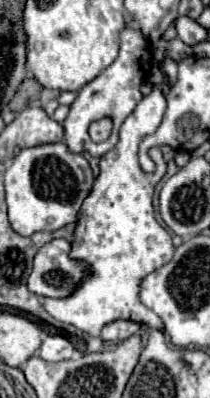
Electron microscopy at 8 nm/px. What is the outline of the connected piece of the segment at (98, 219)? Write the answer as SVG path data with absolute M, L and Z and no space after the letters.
M154 85L152 91L148 95L144 95L144 99L136 105L136 109L120 125L120 139L118 139L114 149L110 149L104 157L100 157L100 163L98 163L100 175L94 179L92 191L88 193L88 197L84 199L84 205L80 207L76 229L74 229L74 241L72 241L70 257L76 261L86 261L88 263L88 271L86 271L88 275L82 277L80 285L68 297L62 297L62 299L44 297L44 309L54 319L58 319L62 323L70 323L76 329L84 331L86 337L79 337L86 342L87 347L84 355L89 354L89 340L102 340L100 337L101 329L110 321L130 319L136 323L146 323L146 325L156 327L156 329L164 327L160 317L156 317L156 313L152 313L148 307L144 307L138 299L140 281L148 273L152 273L154 269L166 265L174 253L171 234L167 229L158 225L158 221L154 217L154 207L152 207L154 187L166 175L166 163L158 161L158 169L154 173L144 173L138 165L138 145L140 145L144 135L154 133L158 129L164 111L166 111L166 95L162 93L162 89L158 85Z

